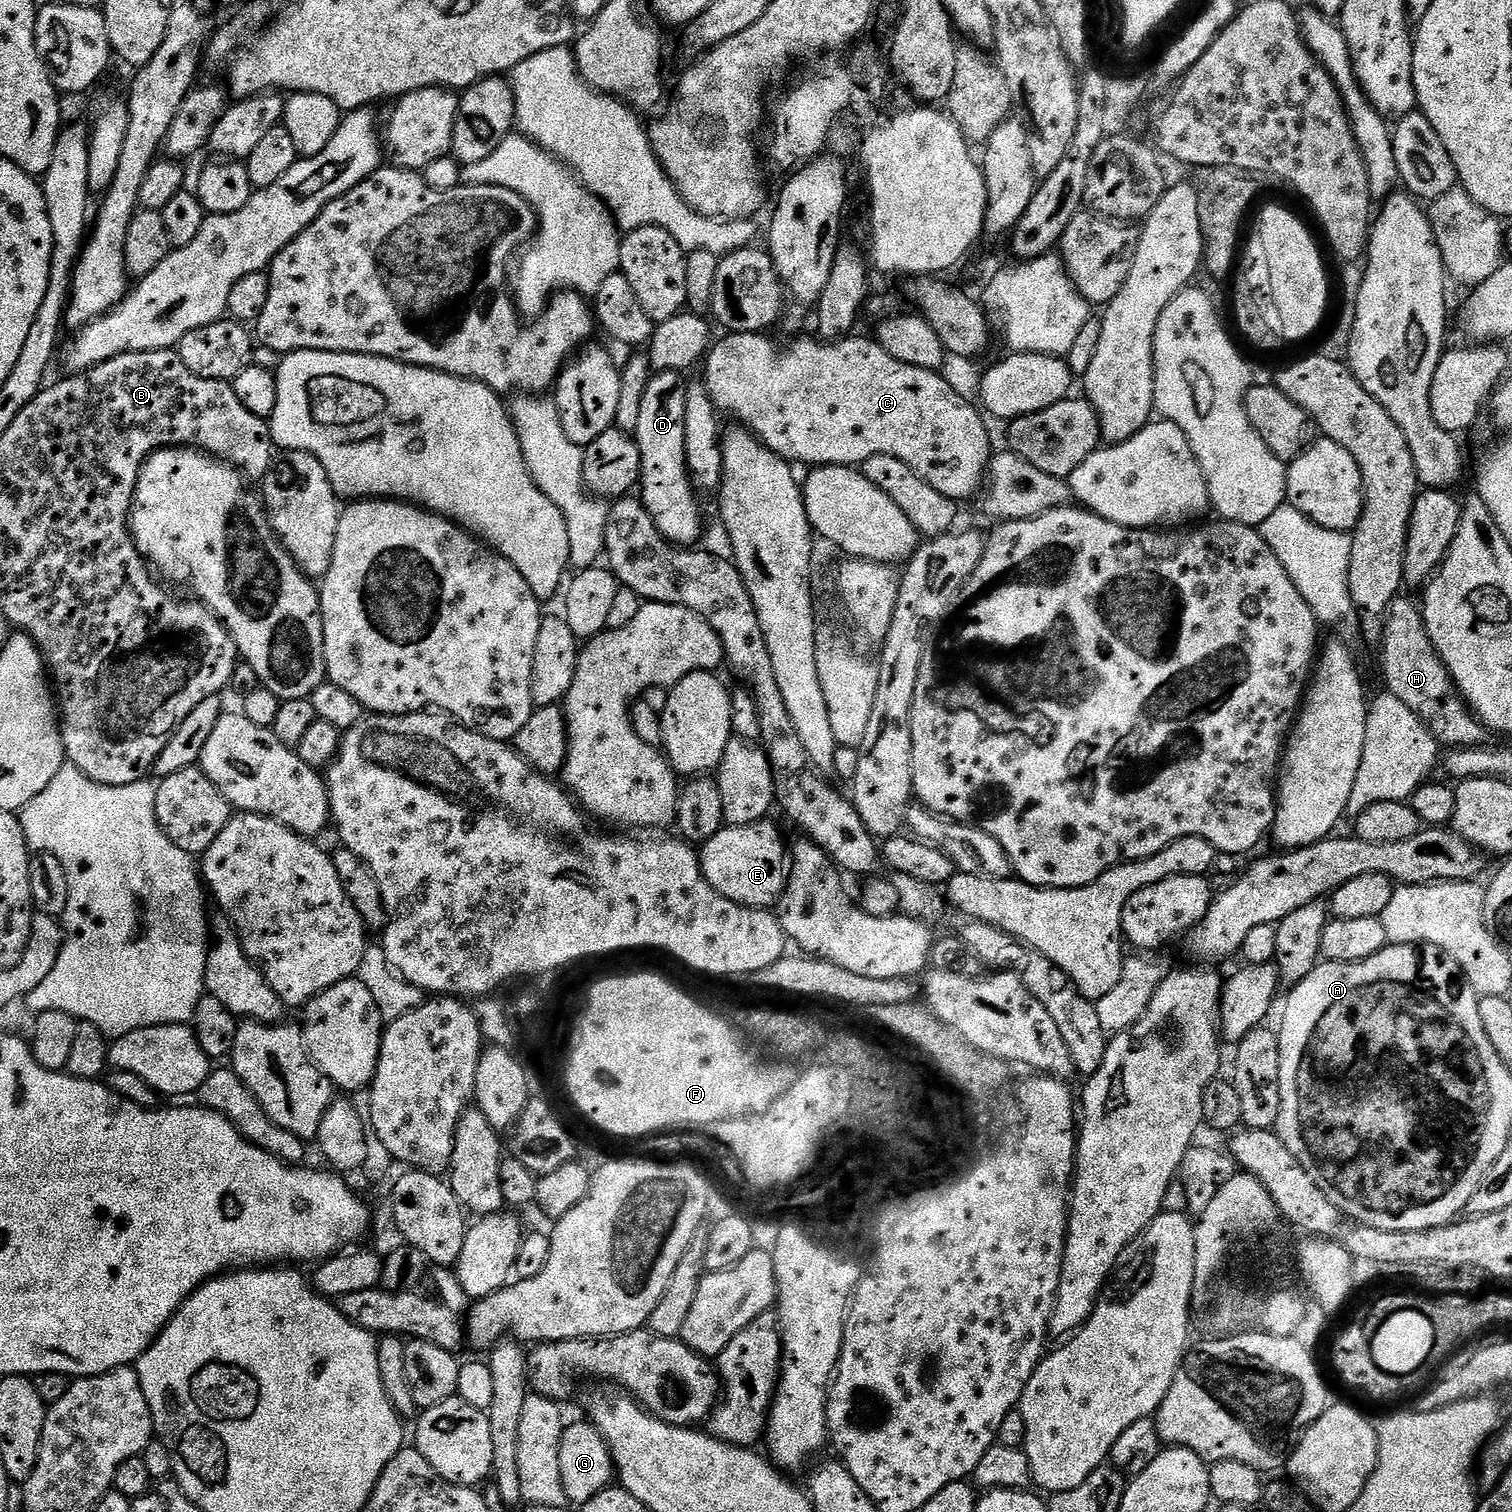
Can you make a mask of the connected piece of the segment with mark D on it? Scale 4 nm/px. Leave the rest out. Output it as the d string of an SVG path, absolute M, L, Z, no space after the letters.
M678 372L653 375L646 386L646 394L642 394L642 411L634 439L642 458L639 499L665 540L677 546L692 546L704 532L704 512L700 509L701 497L688 474L686 462L686 390L689 381L684 379Z

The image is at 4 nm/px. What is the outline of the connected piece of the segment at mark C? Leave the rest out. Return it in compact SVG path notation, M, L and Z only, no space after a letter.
M728 332L724 337L717 339L712 347L708 349L708 355L703 361L702 379L708 387L710 398L714 402L717 413L725 417L733 416L733 421L739 422L747 428L752 435L758 437L774 454L778 454L783 460L795 462L797 465L808 464L807 466L863 466L871 456L878 454L890 454L906 466L910 466L922 477L938 494L946 494L946 498L957 502L968 500L972 495L979 493L986 484L986 473L989 471L994 455L992 449L992 440L988 437L988 428L984 425L985 417L981 409L975 403L971 404L964 396L959 396L952 389L952 384L948 380L940 377L939 371L931 372L918 366L910 366L906 362L898 362L898 358L890 358L886 350L877 344L875 339L864 336L849 334L843 340L835 342L825 342L819 338L804 336L801 340L796 340L788 349L776 348L776 344L771 340L771 335L761 334L759 332Z

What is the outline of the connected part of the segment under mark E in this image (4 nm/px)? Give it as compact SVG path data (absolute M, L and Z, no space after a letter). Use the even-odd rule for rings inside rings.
M765 818L746 826L725 826L718 834L714 834L714 838L703 844L698 855L704 880L710 882L710 886L714 886L718 894L730 898L730 902L744 904L747 908L768 910L784 895L790 867L790 848L787 843L784 845L784 836L772 818Z

